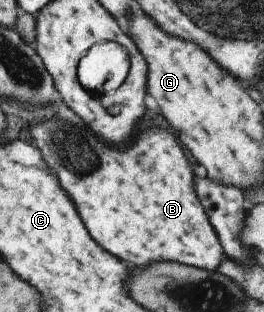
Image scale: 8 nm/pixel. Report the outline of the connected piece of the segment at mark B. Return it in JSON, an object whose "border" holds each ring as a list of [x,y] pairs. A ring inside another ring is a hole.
{"border":[[[48,114],[41,116],[44,119],[28,125],[25,130],[46,166],[58,176],[57,181],[62,190],[66,190],[68,198],[74,202],[90,238],[94,238],[102,250],[134,268],[154,261],[170,261],[197,269],[215,270],[224,258],[220,241],[208,224],[206,214],[192,190],[192,172],[186,158],[182,156],[182,148],[166,130],[152,126],[126,146],[108,146],[94,138],[94,134],[83,123],[78,121],[77,124],[71,124],[51,117]]]}

